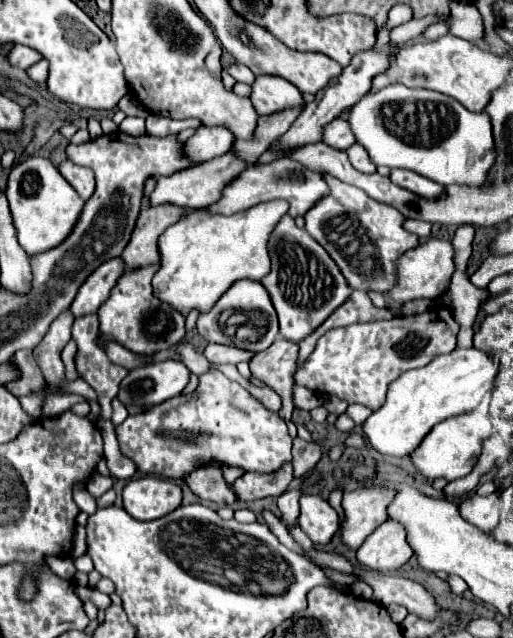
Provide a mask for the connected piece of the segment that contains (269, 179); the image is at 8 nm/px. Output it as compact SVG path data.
M280 156L280 158L272 160L270 164L258 162L258 164L246 166L246 170L242 170L242 174L238 174L234 180L230 180L230 184L226 184L226 188L222 188L220 200L206 206L204 210L208 210L210 214L234 214L234 212L252 208L260 202L270 202L270 200L282 198L290 204L288 214L292 218L296 218L296 216L304 216L314 206L314 202L326 194L328 194L328 186L318 172L312 172L310 168L298 164L296 160Z

